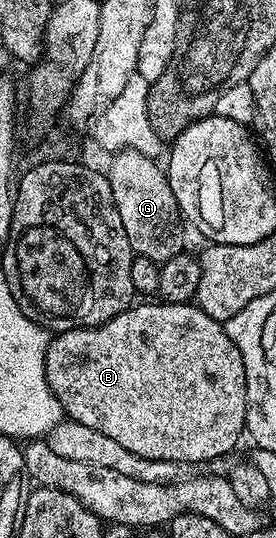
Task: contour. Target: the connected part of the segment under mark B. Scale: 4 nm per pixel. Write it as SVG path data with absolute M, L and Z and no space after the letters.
M136 303L131 309L114 315L101 325L86 327L85 329L64 329L60 334L53 336L48 343L46 351L46 379L50 383L50 391L58 399L58 403L64 408L67 420L82 423L82 427L91 427L93 431L102 431L114 443L126 447L126 451L134 451L142 459L158 459L159 461L216 461L224 457L246 433L246 367L238 347L230 339L230 335L224 330L223 324L210 315L206 315L195 303L182 305L169 305L159 303Z

